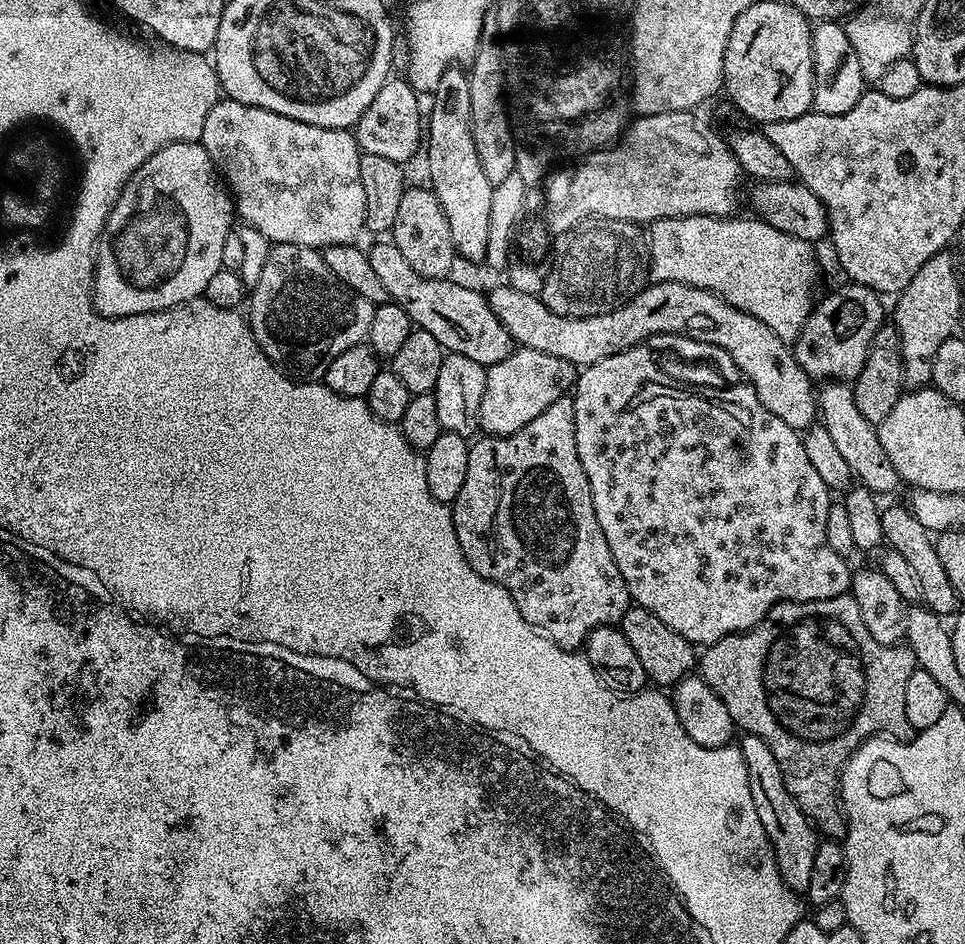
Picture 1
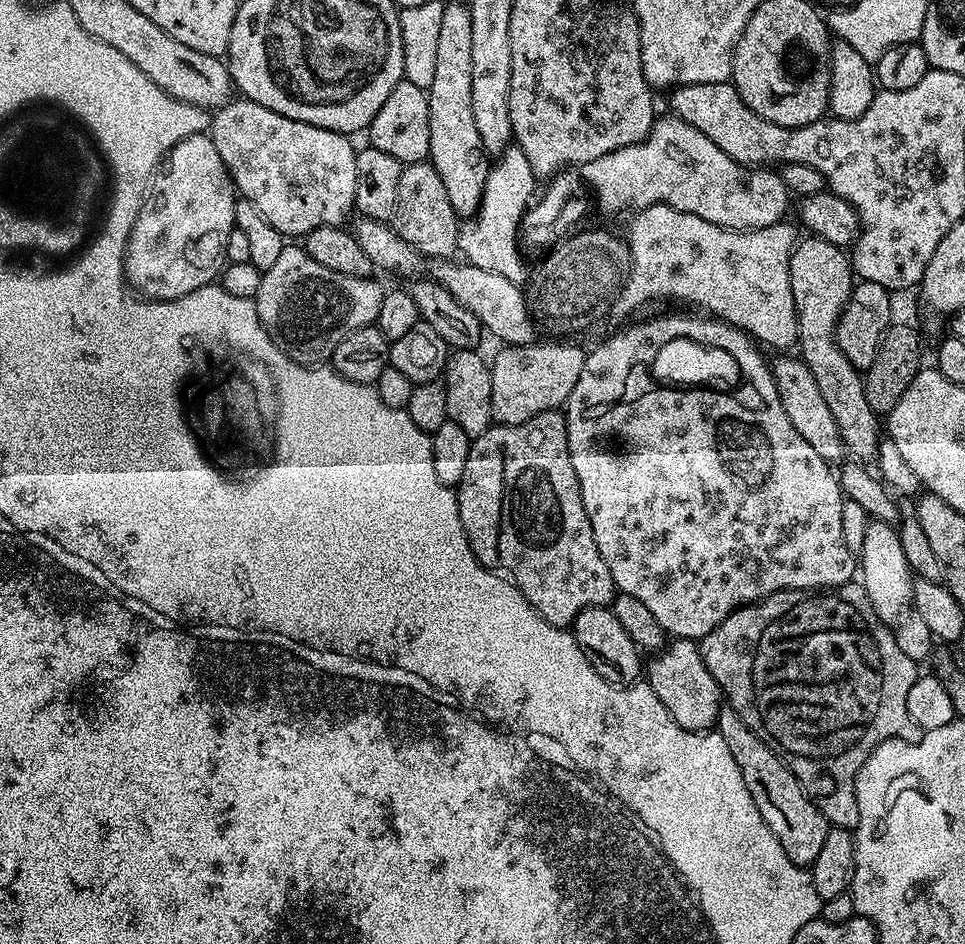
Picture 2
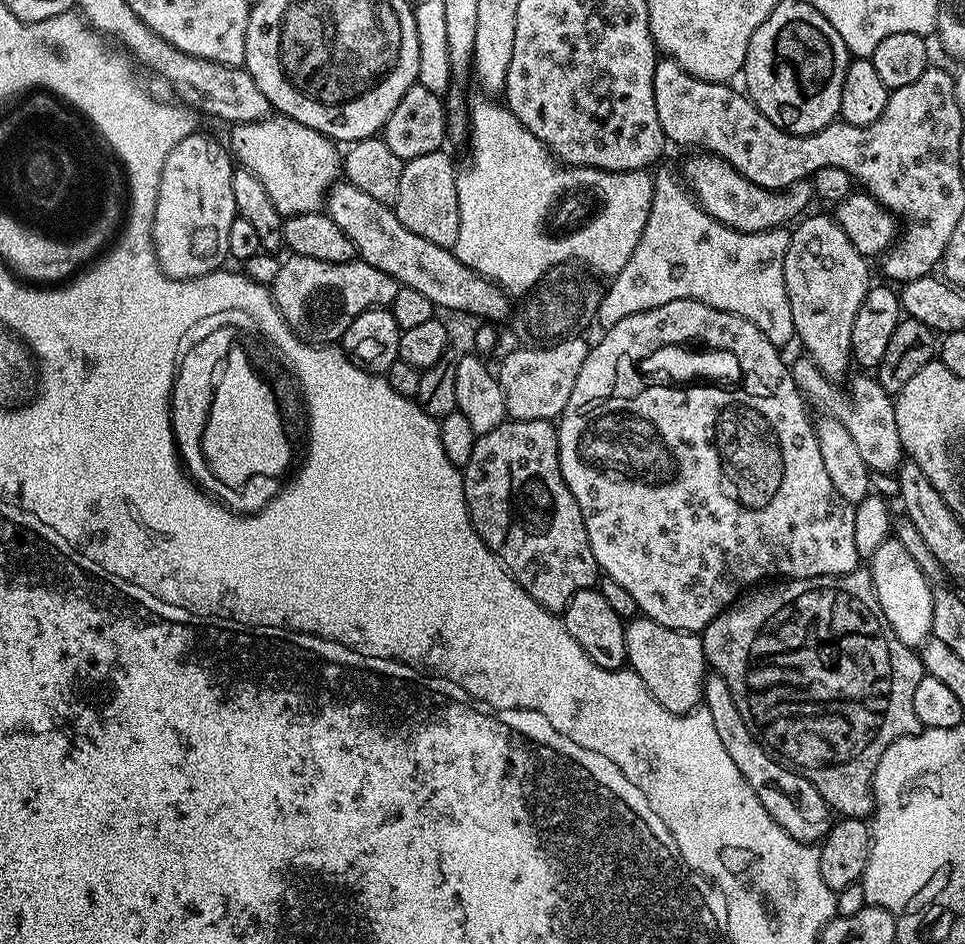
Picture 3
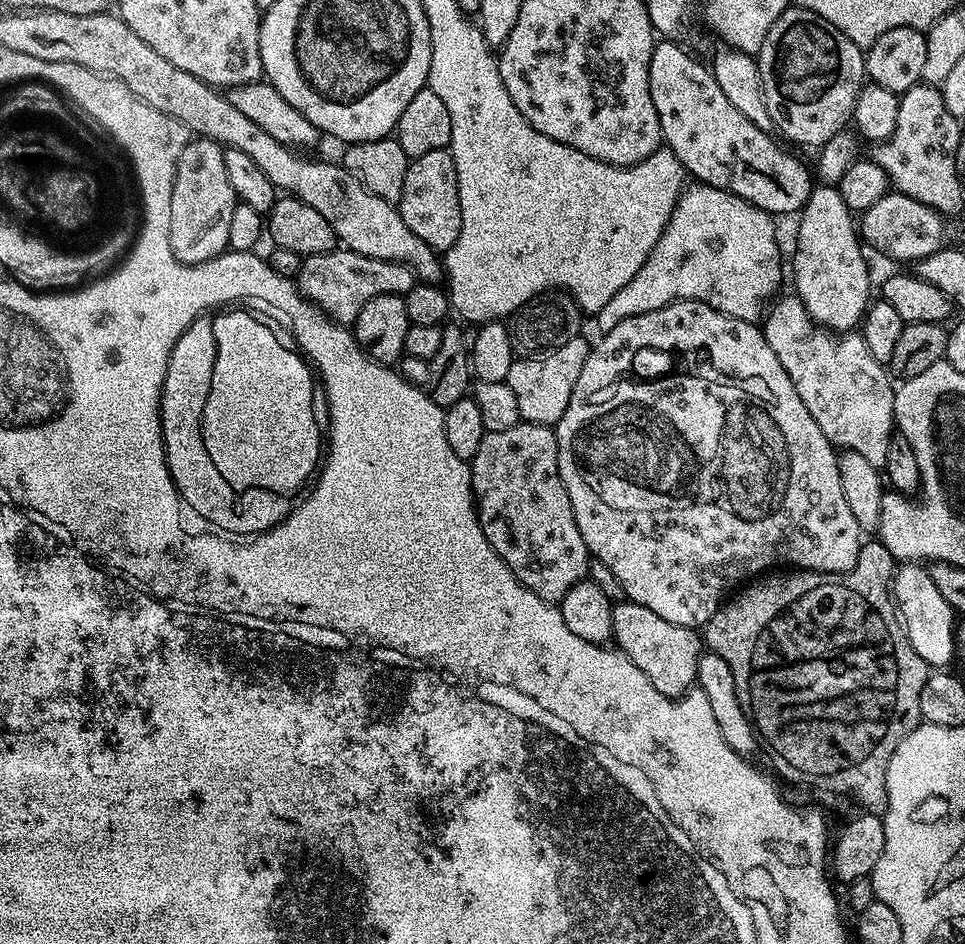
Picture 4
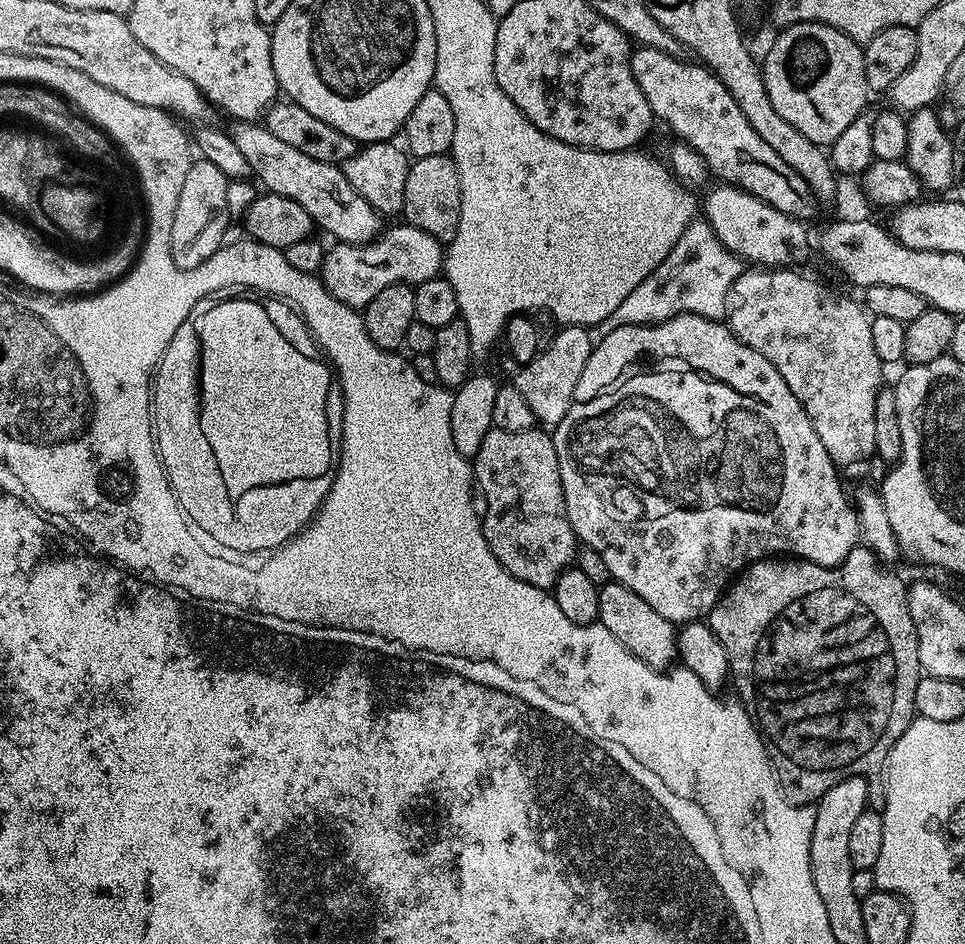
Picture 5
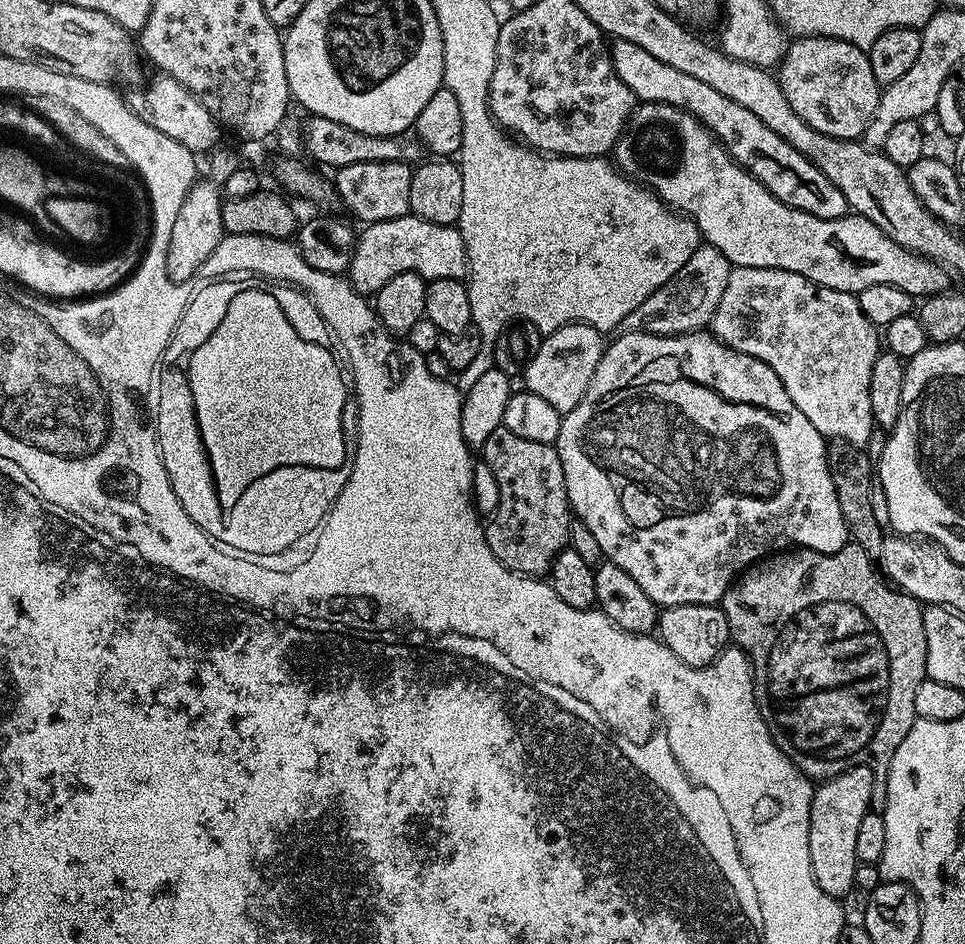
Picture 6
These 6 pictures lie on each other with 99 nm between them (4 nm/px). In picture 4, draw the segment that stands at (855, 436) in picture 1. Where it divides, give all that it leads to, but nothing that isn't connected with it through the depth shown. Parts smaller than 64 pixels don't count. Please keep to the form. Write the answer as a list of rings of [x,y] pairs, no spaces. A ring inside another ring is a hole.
[[[817,183],[804,207],[799,209],[800,225],[796,228],[796,249],[792,252],[792,268],[790,264],[790,280],[794,287],[794,295],[806,306],[810,318],[822,328],[827,328],[833,334],[851,332],[863,321],[868,310],[870,297],[868,291],[872,288],[872,280],[868,277],[868,264],[860,253],[862,241],[858,235],[858,224],[854,214],[842,202],[842,196],[837,187]]]

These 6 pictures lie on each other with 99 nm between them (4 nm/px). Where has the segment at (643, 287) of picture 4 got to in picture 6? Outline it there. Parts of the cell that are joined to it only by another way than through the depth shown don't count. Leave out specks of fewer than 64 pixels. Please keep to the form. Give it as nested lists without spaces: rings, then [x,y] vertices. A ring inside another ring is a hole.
[[[704,242],[690,254],[686,266],[670,278],[638,310],[630,310],[626,318],[622,318],[619,326],[621,333],[649,332],[652,336],[684,336],[703,329],[711,321],[714,310],[722,298],[722,290],[726,290],[726,282],[730,265],[719,250]]]

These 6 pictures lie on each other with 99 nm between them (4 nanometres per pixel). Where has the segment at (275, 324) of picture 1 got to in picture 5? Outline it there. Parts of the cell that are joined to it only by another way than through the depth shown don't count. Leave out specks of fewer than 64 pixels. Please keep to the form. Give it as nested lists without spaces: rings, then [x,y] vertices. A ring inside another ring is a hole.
[[[407,222],[393,228],[385,227],[370,244],[333,243],[324,255],[324,264],[318,273],[320,281],[338,302],[363,310],[381,290],[395,284],[413,286],[441,275],[446,255],[445,245],[435,240],[426,230],[418,230]]]

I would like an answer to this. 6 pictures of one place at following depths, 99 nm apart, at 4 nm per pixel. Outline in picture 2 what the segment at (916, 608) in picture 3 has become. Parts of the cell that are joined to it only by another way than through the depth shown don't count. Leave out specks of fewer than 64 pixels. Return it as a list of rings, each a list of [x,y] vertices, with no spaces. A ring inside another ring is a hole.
[[[869,519],[858,555],[858,576],[881,620],[896,622],[909,611],[912,604],[914,573],[908,566],[900,533],[893,525]]]

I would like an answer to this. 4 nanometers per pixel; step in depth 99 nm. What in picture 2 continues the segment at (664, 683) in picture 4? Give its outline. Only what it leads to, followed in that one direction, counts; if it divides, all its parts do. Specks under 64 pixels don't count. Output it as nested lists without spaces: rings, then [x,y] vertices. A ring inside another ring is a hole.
[[[673,639],[653,655],[646,664],[646,683],[658,694],[658,702],[666,706],[668,719],[682,730],[707,732],[715,725],[722,707],[722,693],[714,674],[702,662],[700,645],[694,640]]]

